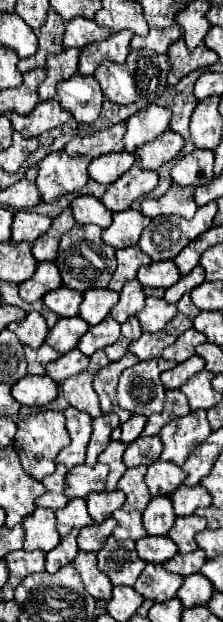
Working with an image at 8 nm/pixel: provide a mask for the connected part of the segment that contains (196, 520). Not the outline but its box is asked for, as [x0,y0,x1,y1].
[167,515,207,553]

